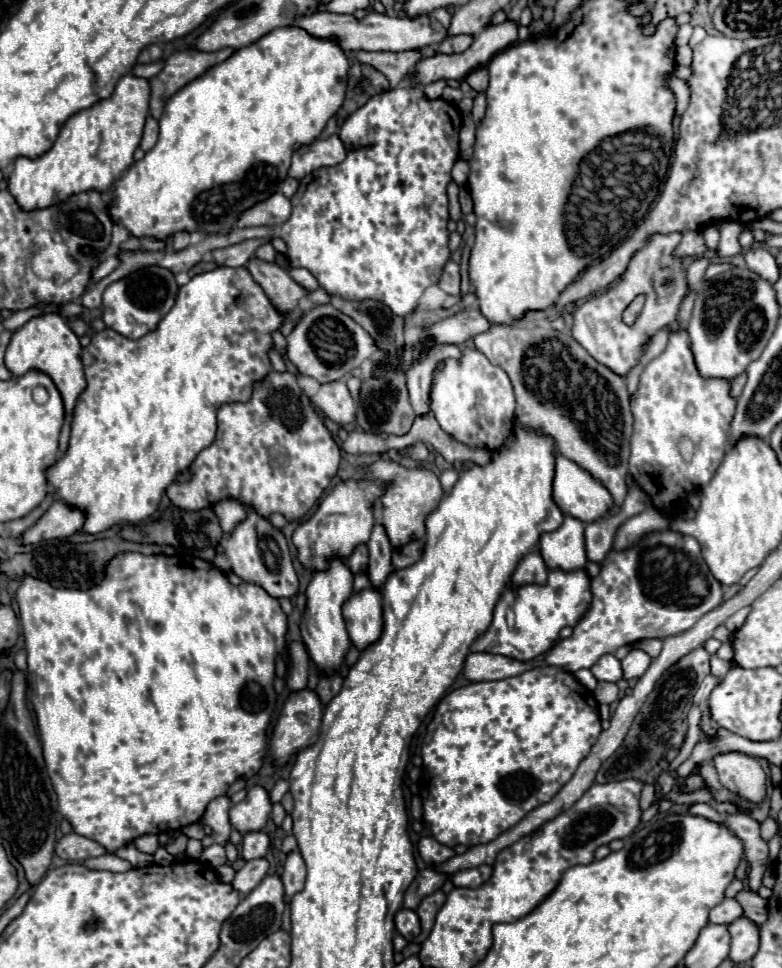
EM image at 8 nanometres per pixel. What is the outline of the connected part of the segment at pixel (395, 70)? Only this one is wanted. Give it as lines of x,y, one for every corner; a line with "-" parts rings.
408,50
408,52
358,52
358,62
370,64
378,72
382,72
392,88
398,88
398,84
406,78
406,74
412,70
412,64
416,60
422,60
424,54
420,50

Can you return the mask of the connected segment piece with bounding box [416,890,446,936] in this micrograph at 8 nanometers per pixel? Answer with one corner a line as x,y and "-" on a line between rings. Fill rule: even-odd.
436,890
434,894
426,896
426,898
420,902
420,906
416,908
416,914
420,916
420,924
422,924
422,934
424,934
424,936
432,930
436,912
442,908
444,900
446,900
446,894
444,894
442,890

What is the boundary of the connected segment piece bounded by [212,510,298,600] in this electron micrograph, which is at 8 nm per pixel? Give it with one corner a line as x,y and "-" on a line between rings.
248,510
248,518
238,524
232,536
224,542
224,550
216,554
214,562
222,572
232,572
244,582
256,584
264,588
272,598
292,598
298,592
298,576
292,566
292,558
288,552
286,538
280,530
276,530
266,518

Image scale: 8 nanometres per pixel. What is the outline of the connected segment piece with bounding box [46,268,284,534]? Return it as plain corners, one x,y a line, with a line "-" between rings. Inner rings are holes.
216,268
212,272
204,272
200,276
194,276
186,286
182,286
178,296
176,296
174,308
166,314
166,318
160,322
160,326
154,332
146,334
144,338
130,340
130,338
126,338
126,336
122,336
110,328
96,332
92,336
92,342
82,352
82,364
84,364
84,374
86,374
88,386
82,392
82,396
76,404
76,410
74,410
68,450
60,460
56,460
54,466
50,466
46,470
46,480
54,488
58,500
64,500
64,504
68,504
72,508
80,508
80,512
84,512
84,524
80,528
82,534
100,534
100,532
106,532
120,522
132,522
134,524
134,522
146,520
148,516
152,516
158,510
158,504
160,504
166,488
176,480
178,472
186,470
192,464
192,460
196,460
196,456
204,448
208,448
208,444
212,444
212,440
216,438
216,428
218,428
216,418
214,418
216,410
228,402
248,402
254,382
262,380
270,372
270,360
268,360
268,350
272,348
272,336
270,334
280,328
282,320
284,318
274,310
274,306
270,304
270,300
262,292
260,284
254,282
254,278
250,276
250,272
246,268

